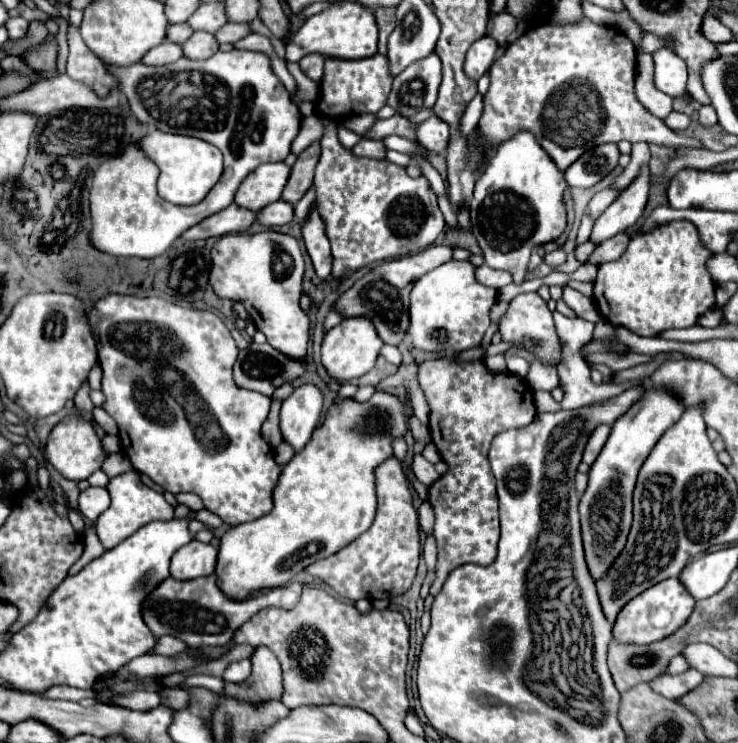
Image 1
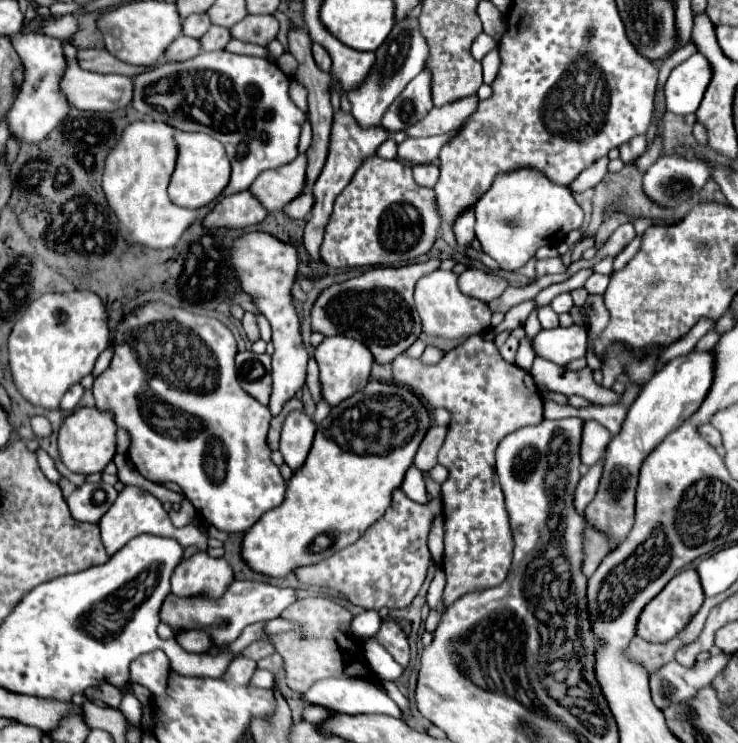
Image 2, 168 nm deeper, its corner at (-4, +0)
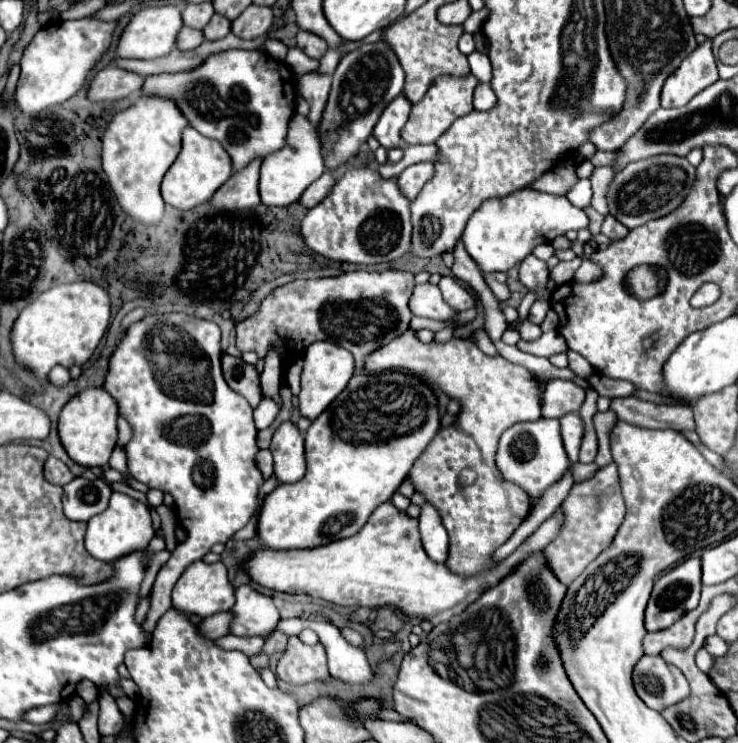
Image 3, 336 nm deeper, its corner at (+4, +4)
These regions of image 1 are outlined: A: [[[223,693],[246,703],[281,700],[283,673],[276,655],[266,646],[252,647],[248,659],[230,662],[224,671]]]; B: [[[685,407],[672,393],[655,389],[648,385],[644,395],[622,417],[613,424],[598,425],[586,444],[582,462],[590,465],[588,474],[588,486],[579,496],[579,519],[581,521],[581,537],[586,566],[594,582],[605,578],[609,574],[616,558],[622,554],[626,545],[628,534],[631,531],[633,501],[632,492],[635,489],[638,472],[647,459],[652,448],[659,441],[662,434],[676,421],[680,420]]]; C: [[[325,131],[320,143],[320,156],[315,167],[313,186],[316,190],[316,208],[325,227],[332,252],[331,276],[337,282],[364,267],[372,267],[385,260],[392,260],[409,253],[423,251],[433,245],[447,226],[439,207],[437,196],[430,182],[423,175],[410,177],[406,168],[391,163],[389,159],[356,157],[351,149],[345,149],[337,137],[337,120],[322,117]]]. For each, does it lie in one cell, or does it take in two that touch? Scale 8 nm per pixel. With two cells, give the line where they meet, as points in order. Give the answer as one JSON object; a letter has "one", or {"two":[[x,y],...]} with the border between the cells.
{"A":{"two":[[248,658],[250,662],[249,674],[240,681],[226,681]]},"B":{"two":[[611,424],[609,435],[591,465]]},"C":"one"}

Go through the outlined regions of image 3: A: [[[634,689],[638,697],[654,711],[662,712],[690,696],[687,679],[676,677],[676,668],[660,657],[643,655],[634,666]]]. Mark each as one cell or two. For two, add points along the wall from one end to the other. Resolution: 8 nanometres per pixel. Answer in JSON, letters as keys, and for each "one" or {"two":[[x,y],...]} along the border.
{"A":"one"}

